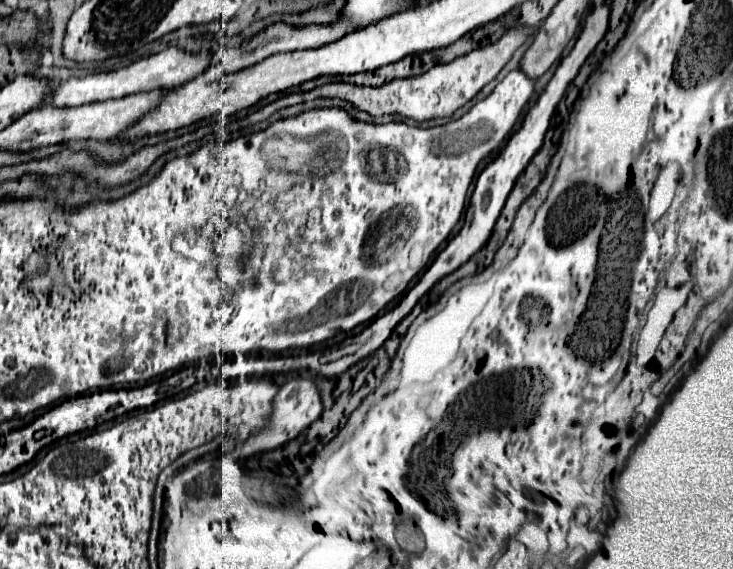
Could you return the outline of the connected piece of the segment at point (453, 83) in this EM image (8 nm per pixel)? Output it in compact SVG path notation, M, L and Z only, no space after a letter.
M528 26L510 28L494 44L476 48L476 50L468 52L466 56L460 56L460 58L456 58L448 64L434 66L432 70L428 70L428 72L424 72L416 78L396 78L396 82L388 82L388 86L352 86L352 84L346 84L346 82L330 82L330 84L324 84L324 86L314 88L310 92L292 92L292 94L286 94L286 96L274 100L272 104L266 104L266 106L254 110L252 114L244 116L242 118L242 128L266 120L278 108L284 108L284 106L290 106L290 104L300 104L300 102L306 102L306 100L312 100L312 98L318 98L318 96L350 100L354 106L370 112L370 114L398 112L398 114L402 114L406 118L414 118L418 122L424 122L428 118L452 116L460 106L464 106L468 100L472 100L490 80L494 80L498 76L498 72L512 58L516 48L520 48L526 42L530 32L532 32L532 28L528 28Z

